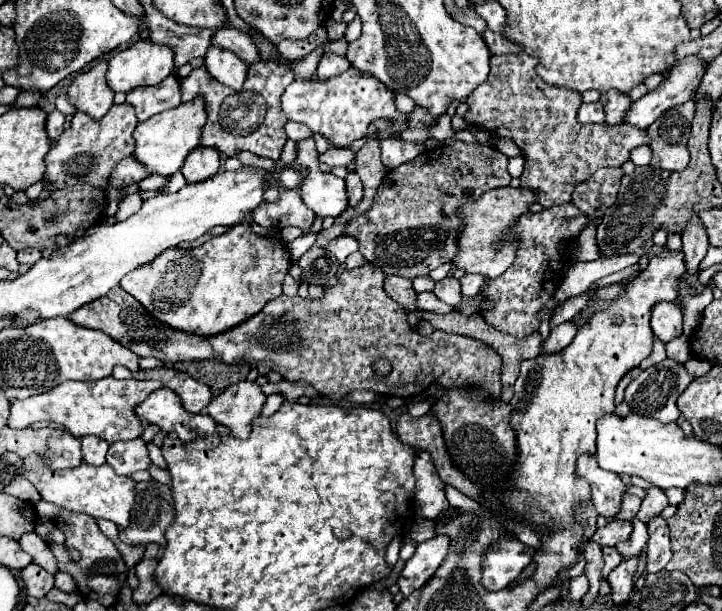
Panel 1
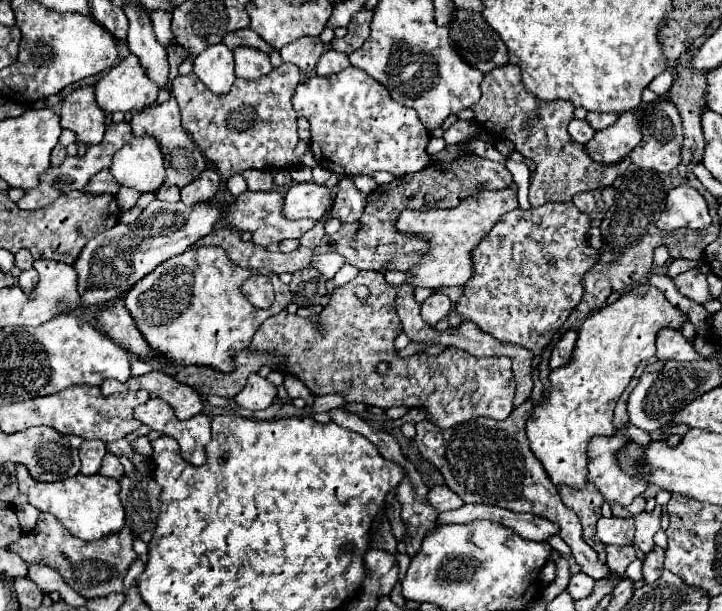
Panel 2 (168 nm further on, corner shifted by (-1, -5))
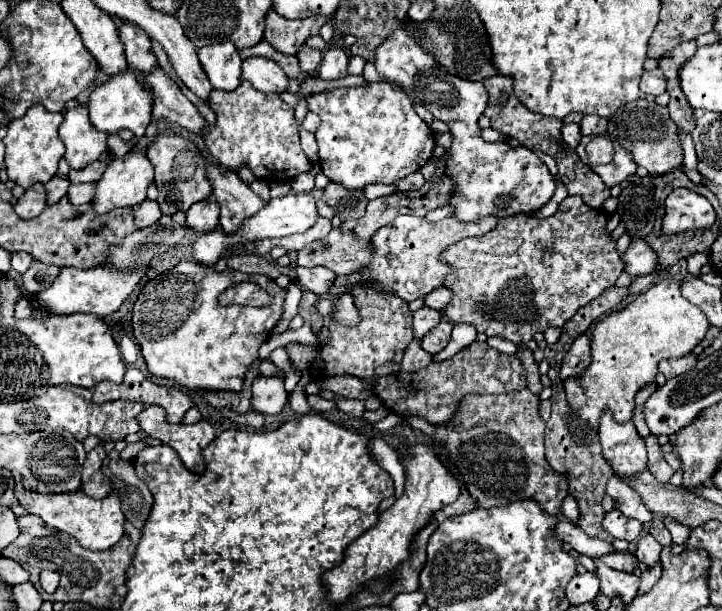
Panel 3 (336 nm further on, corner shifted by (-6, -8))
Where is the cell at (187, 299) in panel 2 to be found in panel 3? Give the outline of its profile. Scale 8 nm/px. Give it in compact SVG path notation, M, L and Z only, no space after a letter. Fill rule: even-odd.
M183 260L141 288L132 310L133 336L141 346L151 374L171 378L189 390L239 392L249 364L257 358L259 346L269 338L269 332L283 314L285 294L285 288L279 288L263 274L243 274L231 268L217 272L213 266ZM237 282L257 282L275 298L275 304L265 308L221 306L217 302L219 294Z

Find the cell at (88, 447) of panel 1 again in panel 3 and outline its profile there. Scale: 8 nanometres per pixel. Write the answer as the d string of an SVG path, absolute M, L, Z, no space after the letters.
M103 444L95 446L95 448L87 454L87 460L85 460L85 464L83 464L83 482L87 482L87 480L91 478L91 474L93 474L93 472L97 472L97 470L101 468L101 464L103 464L103 458L105 458L105 456L107 456L107 454L105 454Z

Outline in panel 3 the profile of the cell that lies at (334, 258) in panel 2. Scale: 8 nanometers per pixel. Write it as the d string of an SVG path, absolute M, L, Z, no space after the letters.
M315 266L315 268L297 268L297 280L301 286L305 286L311 292L325 294L329 286L335 280L335 274L325 268L325 266Z

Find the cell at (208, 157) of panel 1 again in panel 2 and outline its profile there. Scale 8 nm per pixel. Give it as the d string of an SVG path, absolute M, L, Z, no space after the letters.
M210 167L210 169L206 169L200 175L200 179L192 181L190 185L186 185L182 189L182 203L188 205L188 207L200 205L200 203L208 203L218 193L218 187L220 187L220 177Z

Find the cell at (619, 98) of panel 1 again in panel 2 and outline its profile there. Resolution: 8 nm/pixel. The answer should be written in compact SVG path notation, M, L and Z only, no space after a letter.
M588 113L586 115L586 121L592 125L592 129L604 129L604 127L610 127L610 125L614 125L616 123L616 119L618 119L618 115L616 113Z

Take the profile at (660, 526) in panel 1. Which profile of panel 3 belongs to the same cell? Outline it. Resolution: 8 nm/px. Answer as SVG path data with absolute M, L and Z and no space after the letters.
M657 562L655 566L651 566L651 568L647 568L643 574L641 574L641 586L639 586L639 594L645 594L645 592L649 592L655 584L657 584L657 580L661 578L661 562Z

